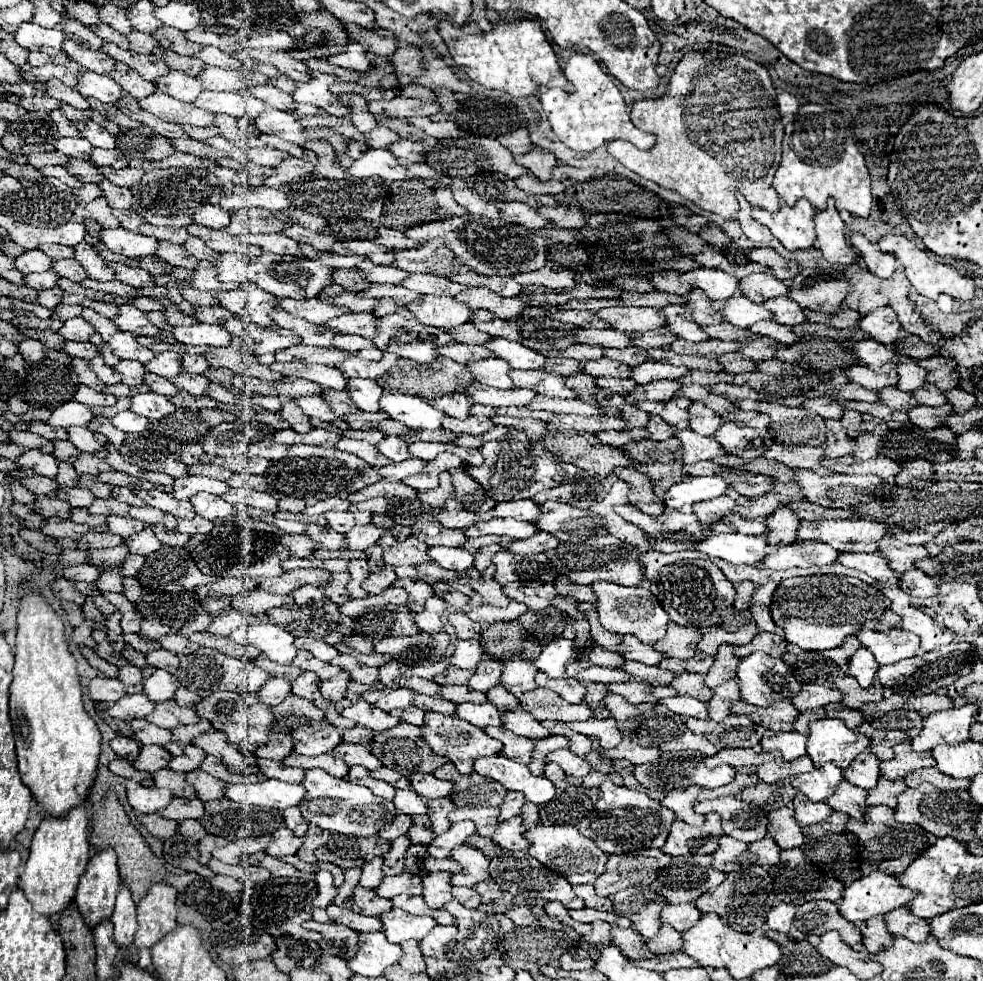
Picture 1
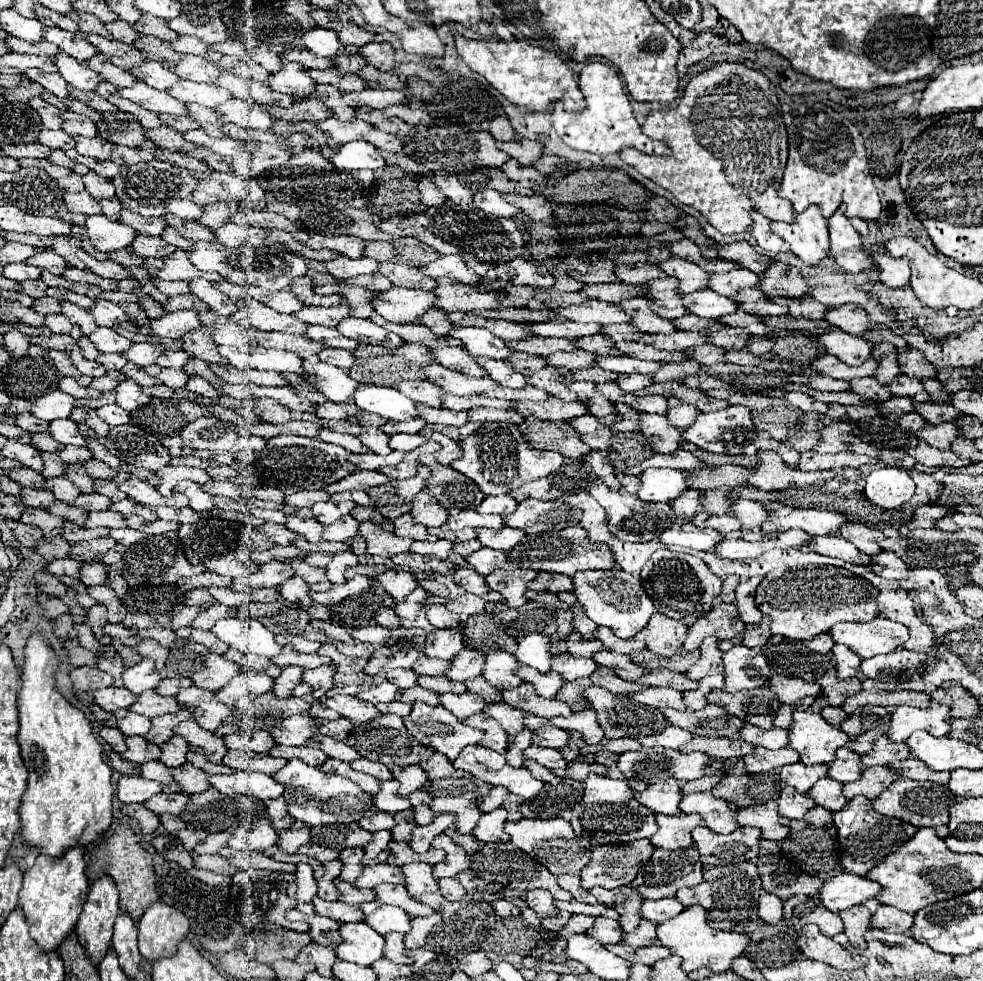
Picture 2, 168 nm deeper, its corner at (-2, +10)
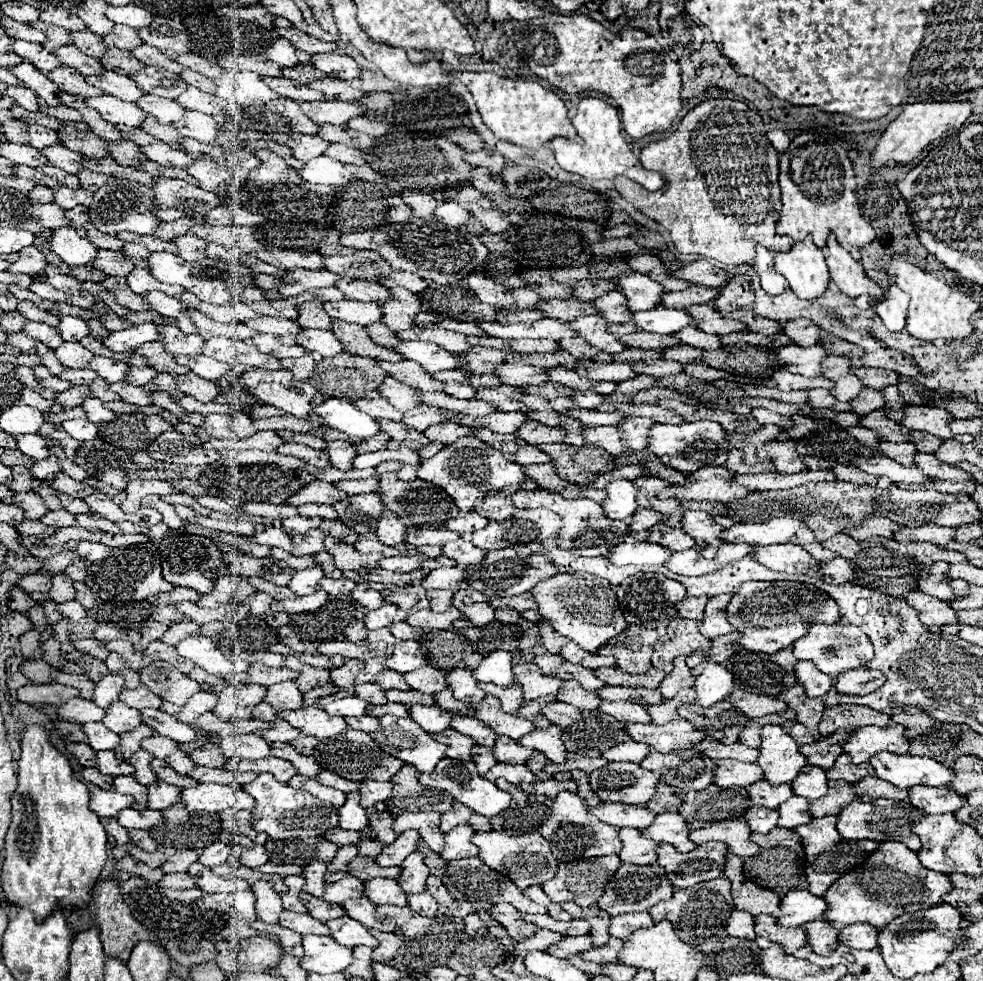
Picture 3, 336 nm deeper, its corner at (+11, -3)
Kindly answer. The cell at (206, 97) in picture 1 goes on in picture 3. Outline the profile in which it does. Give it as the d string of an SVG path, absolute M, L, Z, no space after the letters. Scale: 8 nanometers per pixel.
M142 95L136 103L142 111L156 117L158 123L164 123L164 125L180 121L180 117L186 113L186 109L180 107L176 101L162 99L162 97L156 97L156 95Z

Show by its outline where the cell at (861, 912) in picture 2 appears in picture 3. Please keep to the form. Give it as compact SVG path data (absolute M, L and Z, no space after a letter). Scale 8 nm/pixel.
M818 919L818 921L812 921L812 923L802 925L802 929L806 933L808 945L818 955L828 955L828 953L832 953L840 945L838 939L836 939L838 929L834 925L830 925L828 921Z

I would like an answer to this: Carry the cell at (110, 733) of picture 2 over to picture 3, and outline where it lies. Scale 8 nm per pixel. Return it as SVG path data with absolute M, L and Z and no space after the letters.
M68 743L66 745L68 753L72 753L78 763L82 767L96 767L96 751L92 751L92 747L88 747L88 743Z

